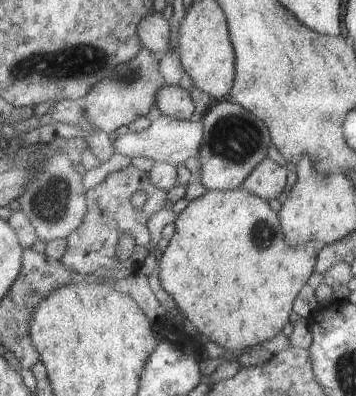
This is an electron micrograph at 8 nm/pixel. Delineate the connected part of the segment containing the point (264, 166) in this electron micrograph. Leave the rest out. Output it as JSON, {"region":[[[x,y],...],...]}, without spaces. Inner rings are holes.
{"region":[[[266,158],[250,172],[241,188],[270,201],[286,189],[288,179],[290,175],[286,166],[277,166],[276,161]]]}

